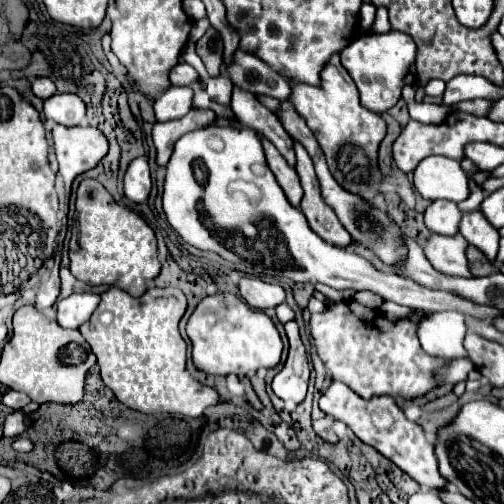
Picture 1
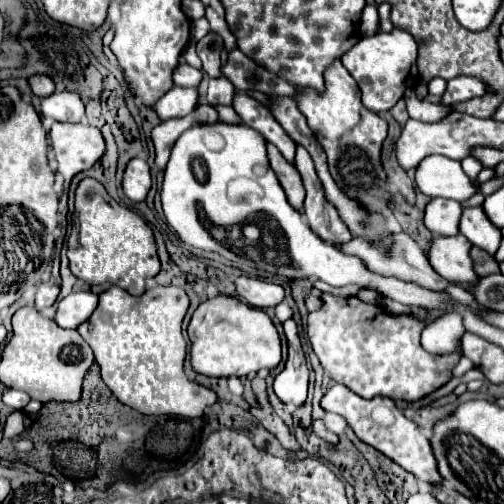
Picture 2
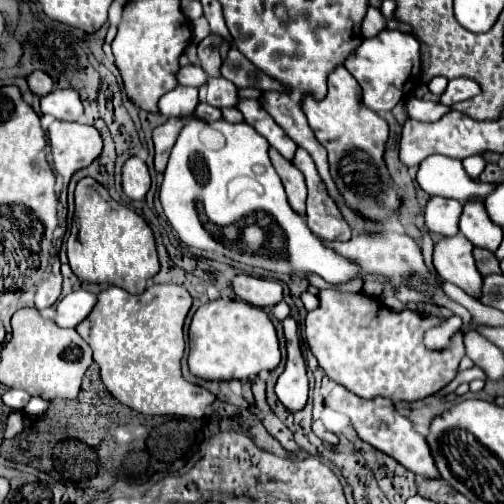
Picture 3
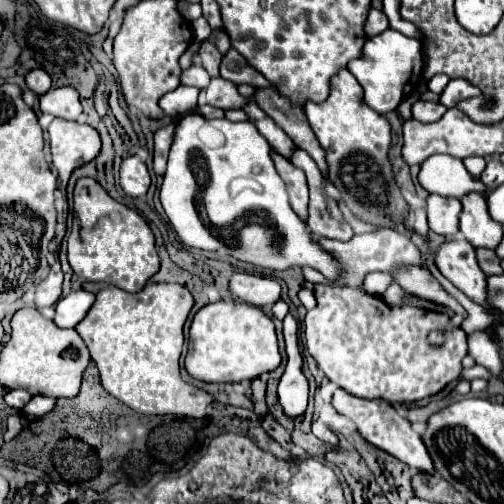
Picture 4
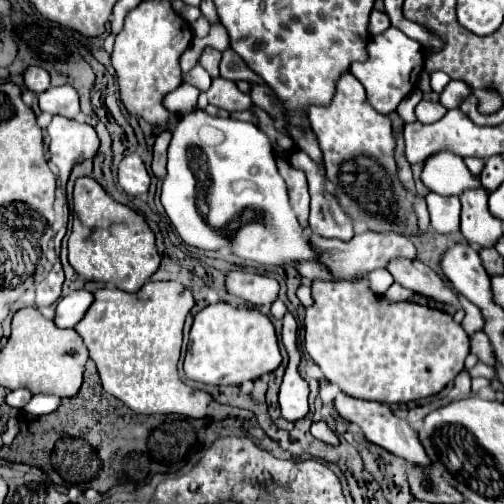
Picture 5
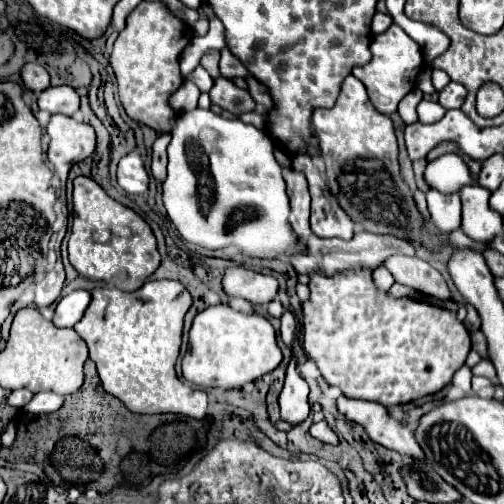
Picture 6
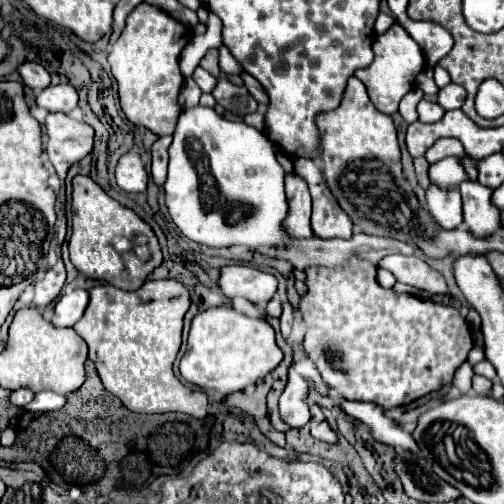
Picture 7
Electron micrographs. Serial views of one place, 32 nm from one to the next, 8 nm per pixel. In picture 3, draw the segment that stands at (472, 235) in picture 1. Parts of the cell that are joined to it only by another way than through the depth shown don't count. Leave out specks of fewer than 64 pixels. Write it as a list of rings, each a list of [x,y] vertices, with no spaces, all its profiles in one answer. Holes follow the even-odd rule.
[[[472,196],[464,200],[464,212],[460,216],[460,232],[478,248],[496,252],[502,242],[502,228],[496,226],[484,208],[484,200]]]

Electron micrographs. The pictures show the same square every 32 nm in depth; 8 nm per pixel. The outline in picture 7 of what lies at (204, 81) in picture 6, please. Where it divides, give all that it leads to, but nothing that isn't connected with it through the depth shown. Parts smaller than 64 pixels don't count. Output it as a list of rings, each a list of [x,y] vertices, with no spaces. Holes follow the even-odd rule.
[[[200,66],[194,70],[194,76],[192,78],[198,82],[198,86],[202,88],[202,92],[212,92],[214,86],[216,86],[216,82],[218,82],[218,78],[214,78],[210,72],[206,72]]]

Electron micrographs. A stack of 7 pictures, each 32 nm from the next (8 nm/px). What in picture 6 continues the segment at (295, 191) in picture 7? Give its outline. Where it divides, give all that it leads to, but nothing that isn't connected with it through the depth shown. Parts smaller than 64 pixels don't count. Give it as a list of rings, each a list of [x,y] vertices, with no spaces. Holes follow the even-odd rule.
[[[284,168],[284,180],[286,180],[286,192],[290,198],[290,208],[292,208],[292,228],[296,236],[306,238],[312,234],[310,230],[310,194],[308,194],[308,184],[302,174],[296,170]]]

